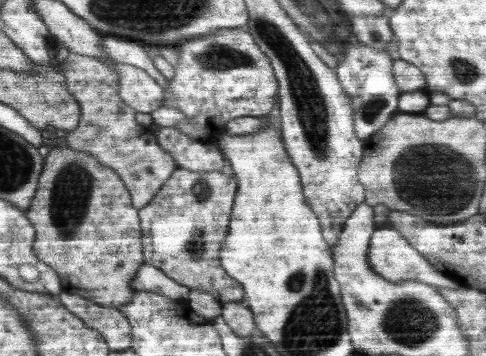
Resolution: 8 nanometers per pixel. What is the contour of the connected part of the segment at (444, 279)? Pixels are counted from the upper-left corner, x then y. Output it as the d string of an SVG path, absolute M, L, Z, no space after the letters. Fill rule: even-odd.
M380 225L375 228L374 235L371 236L368 256L371 268L374 268L378 274L381 274L383 278L387 278L391 282L417 280L435 287L445 287L451 290L457 290L463 286L459 280L449 278L437 270L411 246L410 242L407 242L407 239L403 239L401 234L386 225Z

